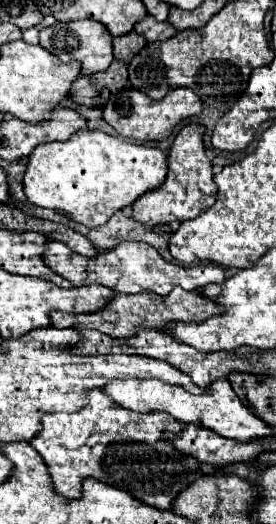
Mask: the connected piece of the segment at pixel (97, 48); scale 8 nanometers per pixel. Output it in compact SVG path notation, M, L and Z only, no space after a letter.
M73 20L73 22L55 22L49 28L43 28L39 32L41 46L55 54L63 62L73 62L79 60L83 64L83 76L95 74L95 72L105 72L109 64L113 62L113 36L109 30L99 24L97 20Z

